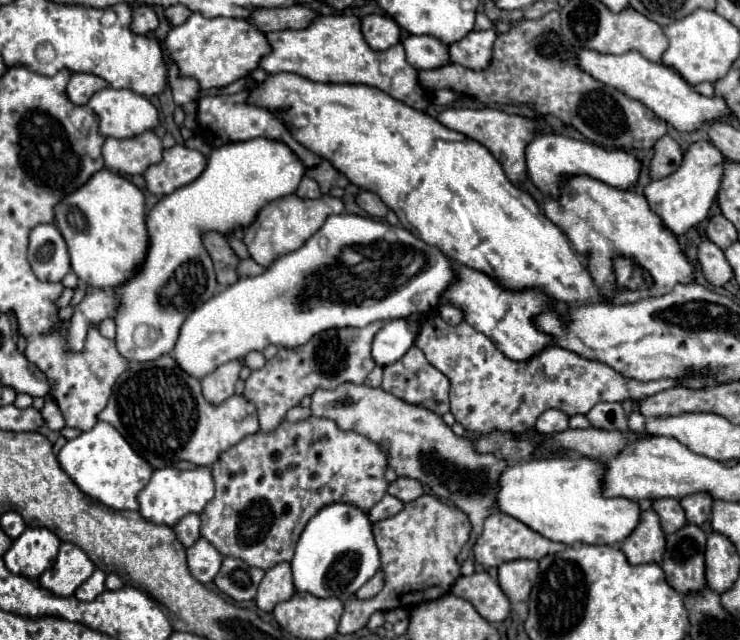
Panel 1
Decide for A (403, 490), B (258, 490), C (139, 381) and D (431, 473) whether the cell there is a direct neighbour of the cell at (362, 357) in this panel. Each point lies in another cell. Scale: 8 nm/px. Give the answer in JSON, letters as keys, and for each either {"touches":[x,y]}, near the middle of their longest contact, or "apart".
{"A":"apart","B":{"touches":[274,429]},"C":{"touches":[256,411]},"D":{"touches":[335,388]}}

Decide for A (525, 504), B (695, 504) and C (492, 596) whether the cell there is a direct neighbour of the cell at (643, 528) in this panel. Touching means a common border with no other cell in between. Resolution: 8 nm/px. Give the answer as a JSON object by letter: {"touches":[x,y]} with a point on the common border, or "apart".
{"A":{"touches":[631,529]},"B":"apart","C":"apart"}

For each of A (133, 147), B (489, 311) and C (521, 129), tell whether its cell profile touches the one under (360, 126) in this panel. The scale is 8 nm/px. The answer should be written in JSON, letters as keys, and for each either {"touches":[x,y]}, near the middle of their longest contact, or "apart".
{"A":"apart","B":{"touches":[500,285]},"C":{"touches":[482,146]}}

